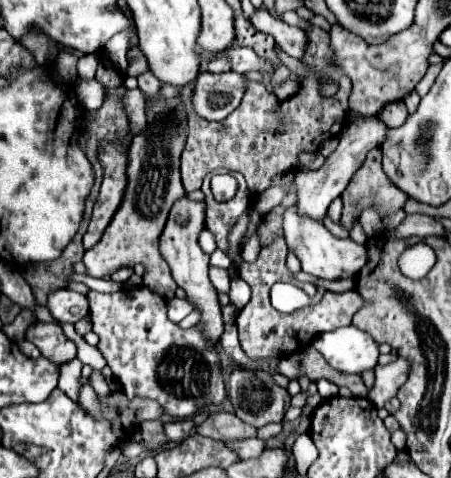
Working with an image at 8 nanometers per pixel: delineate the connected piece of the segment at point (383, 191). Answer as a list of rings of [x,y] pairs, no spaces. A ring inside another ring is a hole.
[[[372,149],[364,165],[354,173],[348,189],[342,193],[344,211],[340,223],[350,229],[354,217],[358,217],[368,205],[374,205],[382,217],[390,215],[398,211],[406,199],[406,193],[386,177],[382,169],[382,151]]]

